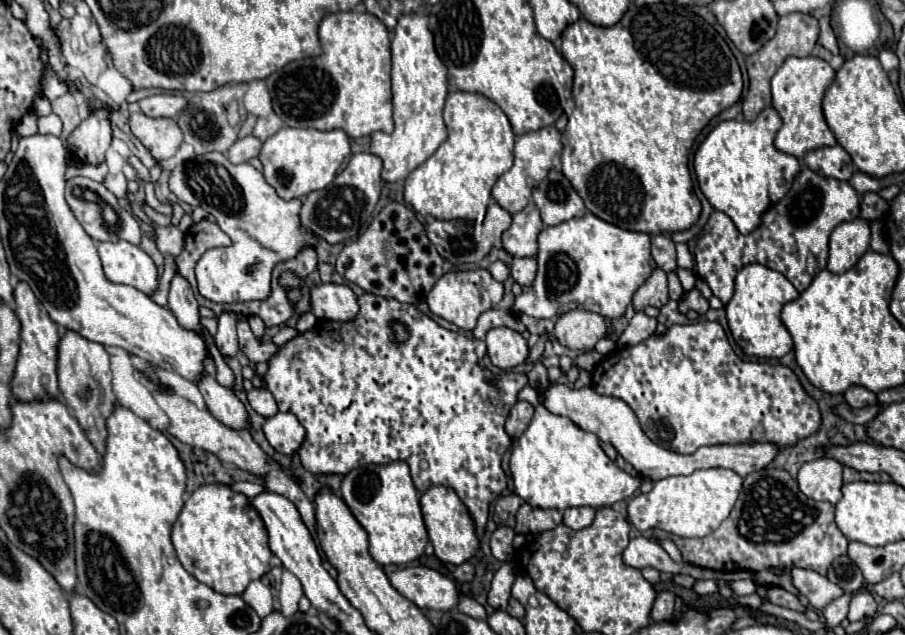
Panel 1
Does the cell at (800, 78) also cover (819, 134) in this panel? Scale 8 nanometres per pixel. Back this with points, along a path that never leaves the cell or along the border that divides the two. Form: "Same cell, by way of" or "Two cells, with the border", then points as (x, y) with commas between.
Same cell, by way of (815, 104)

